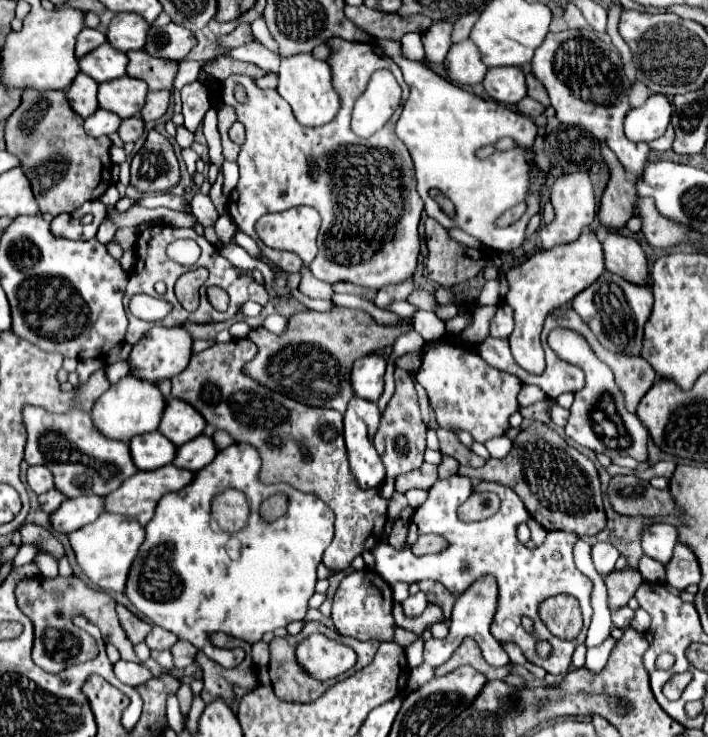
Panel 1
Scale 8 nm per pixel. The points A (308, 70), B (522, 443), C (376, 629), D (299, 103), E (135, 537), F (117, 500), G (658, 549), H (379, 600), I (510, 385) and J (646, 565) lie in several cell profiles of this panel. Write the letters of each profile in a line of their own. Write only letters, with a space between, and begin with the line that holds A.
A D
B
C H
E
F
G
I
J

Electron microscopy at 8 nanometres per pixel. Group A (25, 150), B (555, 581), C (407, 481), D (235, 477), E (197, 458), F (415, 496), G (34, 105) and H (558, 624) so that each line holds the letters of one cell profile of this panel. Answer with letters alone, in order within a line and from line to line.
A G
B
C
D
E
F
H

